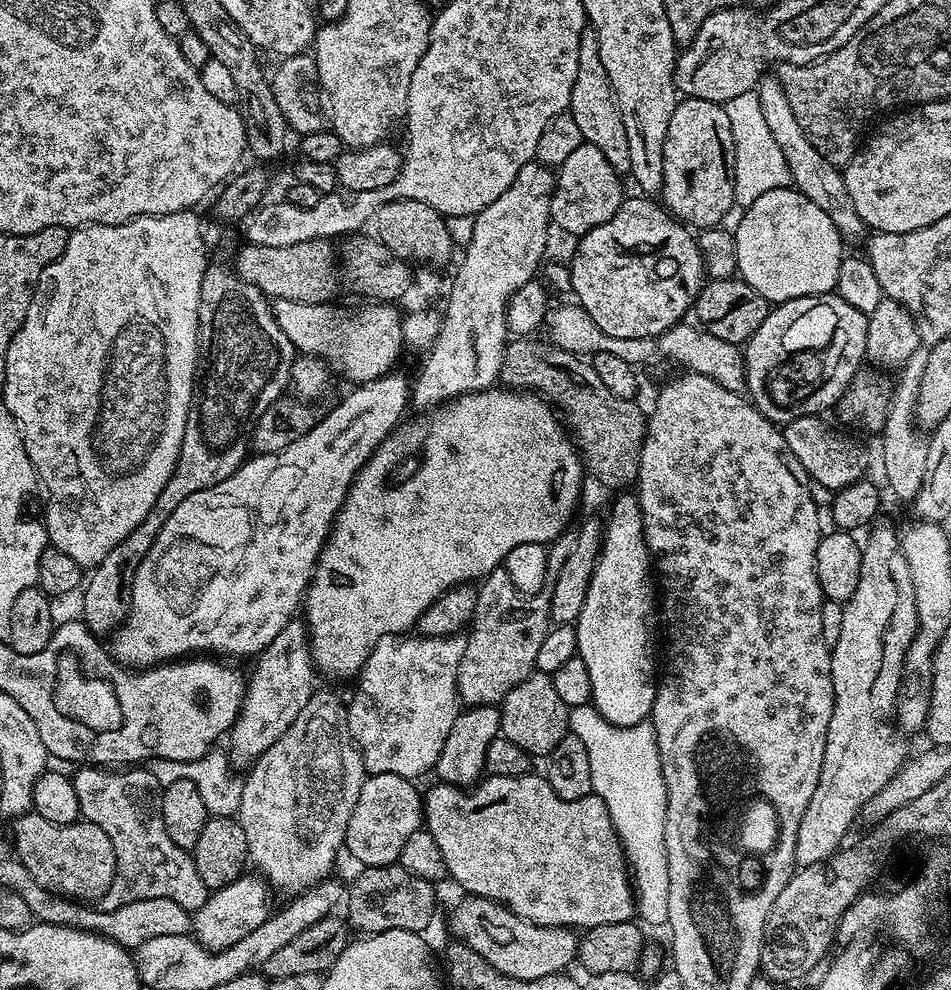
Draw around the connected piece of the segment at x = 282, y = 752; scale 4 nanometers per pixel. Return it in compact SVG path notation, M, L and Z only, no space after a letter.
M313 691L310 702L306 702L298 718L290 722L290 730L286 730L286 734L282 734L270 750L258 757L247 775L243 777L238 819L242 831L246 833L251 867L263 877L269 889L276 891L277 888L288 898L329 879L336 864L336 851L344 848L346 826L366 775L360 751L350 734L348 710L342 700L340 704L339 698L332 692Z

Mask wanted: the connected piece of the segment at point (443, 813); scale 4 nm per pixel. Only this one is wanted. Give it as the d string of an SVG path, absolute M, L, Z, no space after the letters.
M529 774L518 778L488 776L469 788L455 788L452 784L436 782L433 783L434 786L429 792L423 793L424 824L428 833L434 838L434 842L438 842L438 850L442 850L442 862L446 862L450 880L453 880L461 888L461 893L493 900L495 904L509 908L515 916L528 920L531 924L587 930L594 926L606 926L610 922L632 920L637 915L634 885L624 854L624 847L621 846L618 834L614 830L610 810L606 810L606 802L602 802L602 798L598 798L595 794L583 796L577 800L563 800L558 798L558 794L554 794L554 790L548 785L547 779L543 775L536 775Z

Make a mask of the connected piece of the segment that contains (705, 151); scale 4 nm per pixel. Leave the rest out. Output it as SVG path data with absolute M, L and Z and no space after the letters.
M681 99L670 117L662 150L663 207L693 229L715 228L734 208L734 174L735 140L725 105Z

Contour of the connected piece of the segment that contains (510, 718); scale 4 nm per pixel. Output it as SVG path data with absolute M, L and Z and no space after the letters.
M531 672L525 680L518 682L518 686L514 686L514 690L510 690L510 694L506 694L506 698L500 701L498 707L500 735L510 738L514 746L520 746L533 758L539 758L539 756L546 758L554 750L554 746L558 746L558 742L562 742L562 738L569 735L568 713L570 709L566 706L566 702L562 702L561 696L554 691L554 682L547 672Z

